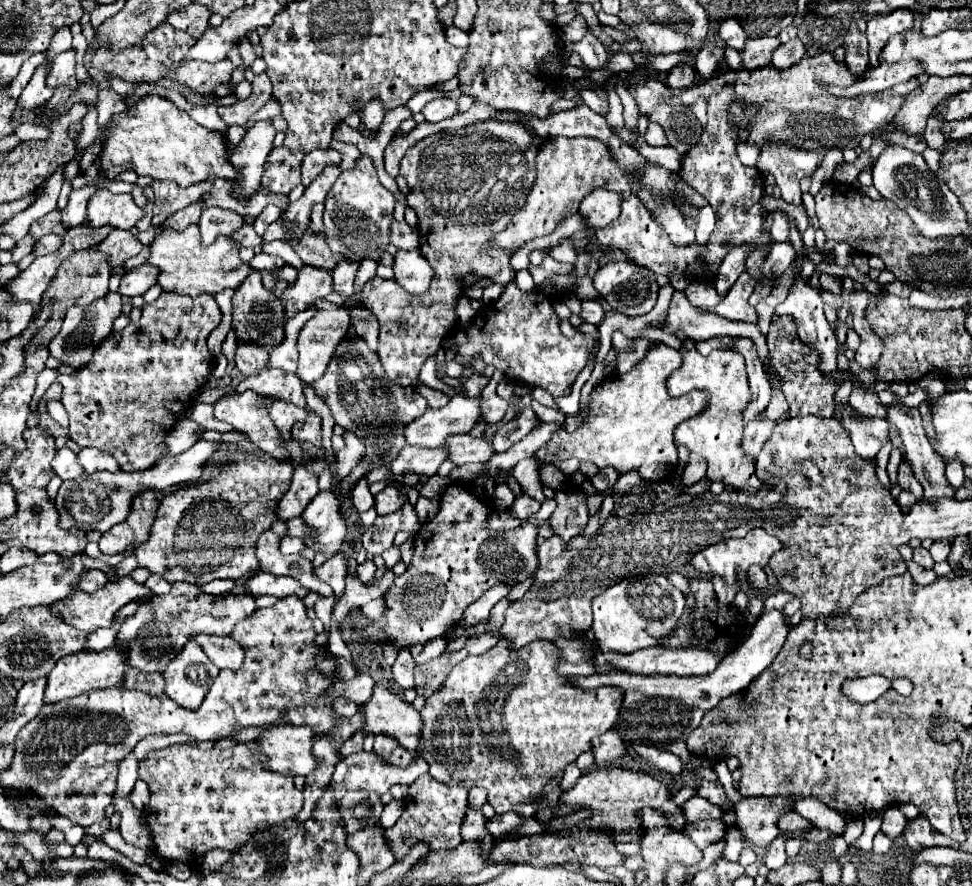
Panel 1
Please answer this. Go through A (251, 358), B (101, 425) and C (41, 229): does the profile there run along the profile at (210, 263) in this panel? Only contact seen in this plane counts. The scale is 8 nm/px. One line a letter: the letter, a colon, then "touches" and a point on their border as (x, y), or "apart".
A: apart
B: touches (186, 294)
C: apart

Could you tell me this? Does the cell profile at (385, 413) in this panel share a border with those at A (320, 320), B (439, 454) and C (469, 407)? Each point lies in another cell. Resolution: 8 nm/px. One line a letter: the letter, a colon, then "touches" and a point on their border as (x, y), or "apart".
A: touches (333, 355)
B: touches (397, 455)
C: touches (404, 435)

